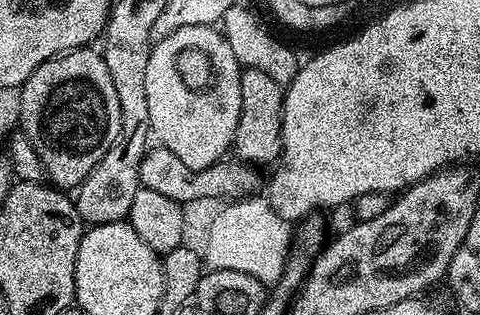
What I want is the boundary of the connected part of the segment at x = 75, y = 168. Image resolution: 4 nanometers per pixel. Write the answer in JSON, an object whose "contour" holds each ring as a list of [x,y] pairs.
{"contour":[[[89,46],[45,59],[26,78],[22,94],[21,134],[32,141],[45,178],[59,189],[74,189],[108,153],[120,133],[120,101],[108,65]]]}

